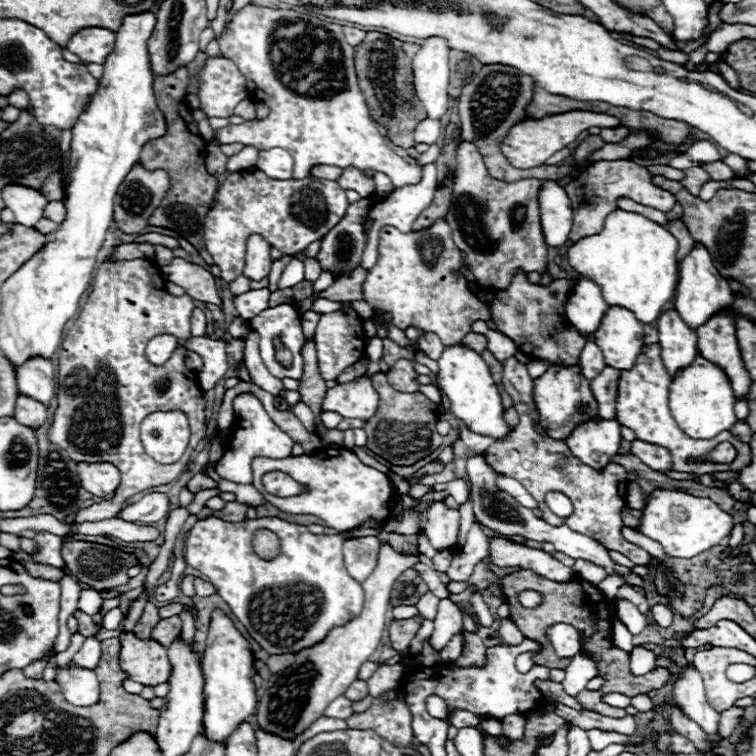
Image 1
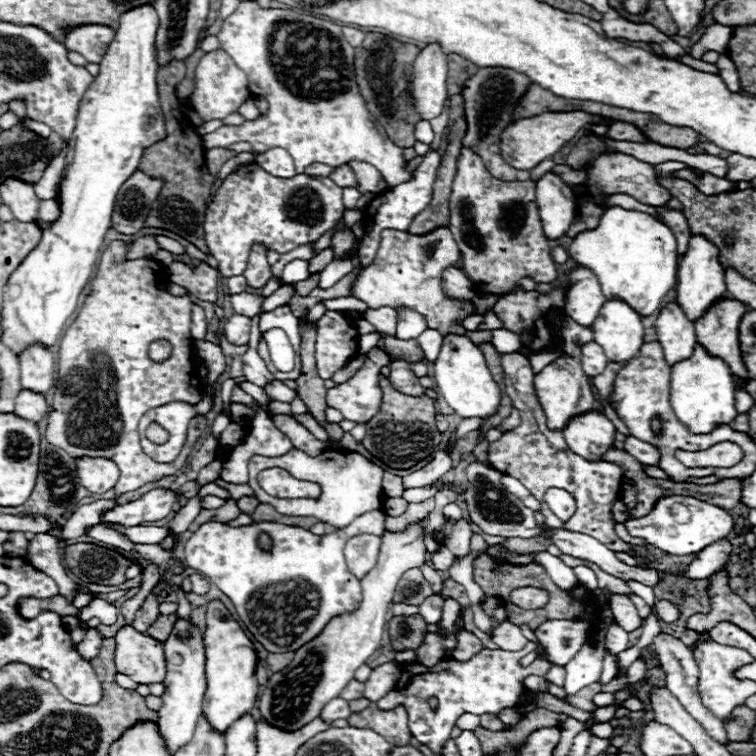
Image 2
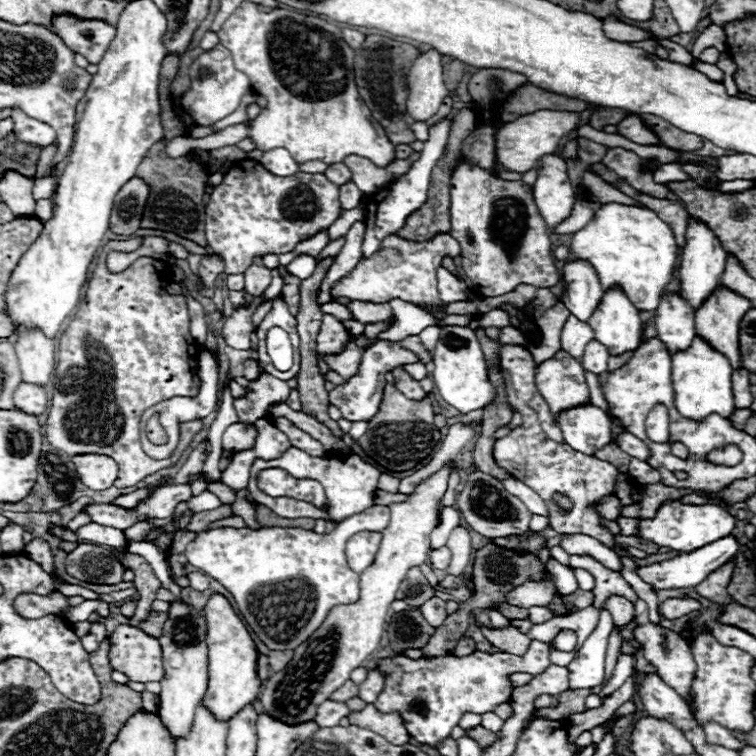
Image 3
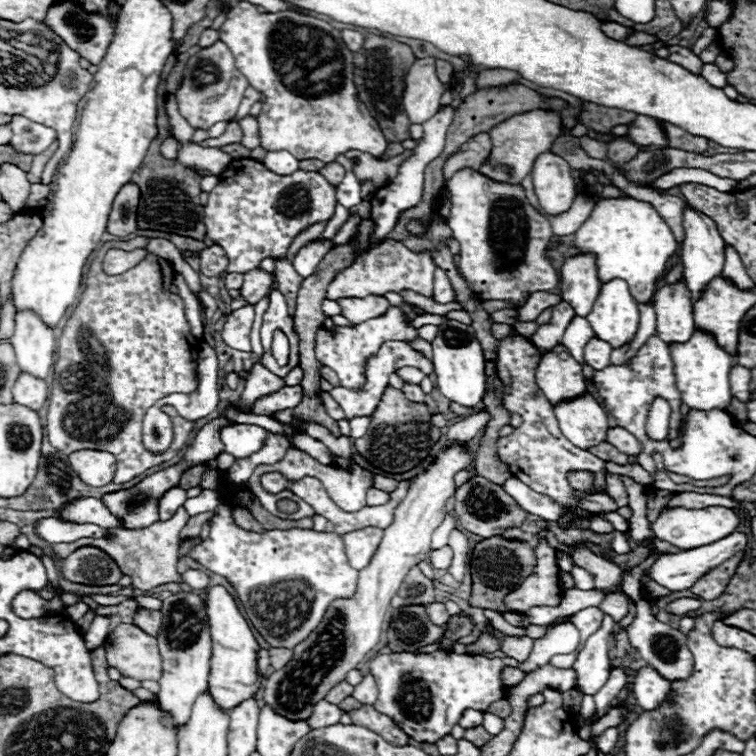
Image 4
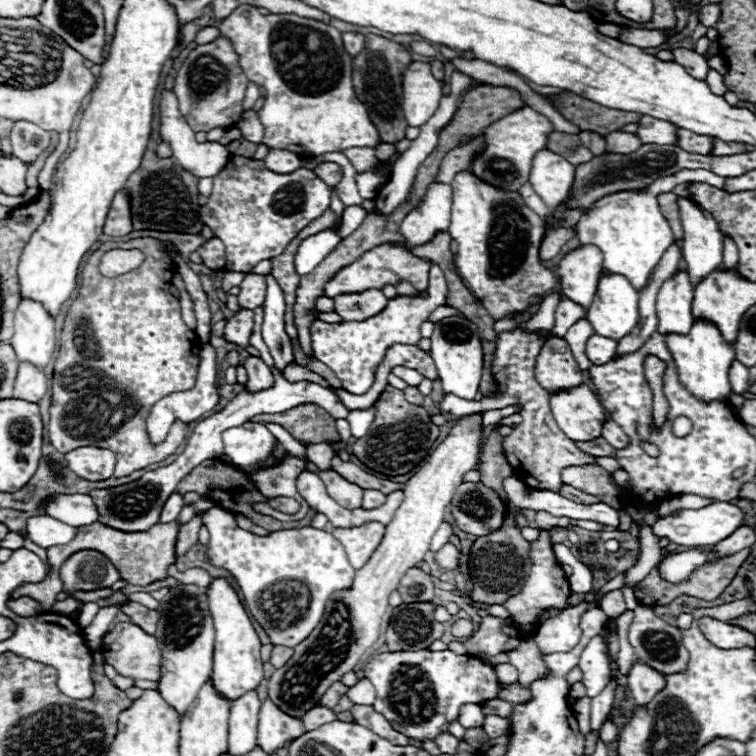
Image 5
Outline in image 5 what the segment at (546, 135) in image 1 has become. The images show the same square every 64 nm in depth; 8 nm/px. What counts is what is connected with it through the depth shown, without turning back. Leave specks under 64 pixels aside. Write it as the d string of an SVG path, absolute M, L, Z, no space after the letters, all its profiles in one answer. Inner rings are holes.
M524 106L520 110L514 110L512 114L496 120L494 124L490 124L482 136L484 136L484 142L486 142L486 148L482 154L474 156L472 160L472 166L470 166L470 172L500 188L500 190L520 190L522 184L528 182L528 174L530 174L530 166L532 166L532 158L538 150L546 148L546 140L548 140L548 134L552 132L552 124L546 116L538 114L536 110Z

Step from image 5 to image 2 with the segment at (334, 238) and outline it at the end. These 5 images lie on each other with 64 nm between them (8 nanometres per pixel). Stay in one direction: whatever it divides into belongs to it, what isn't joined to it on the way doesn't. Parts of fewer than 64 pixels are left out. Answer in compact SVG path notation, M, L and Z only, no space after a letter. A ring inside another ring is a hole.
M292 260L290 264L286 264L284 274L282 274L284 284L300 282L300 280L306 280L306 278L310 278L310 272L308 272L308 260Z

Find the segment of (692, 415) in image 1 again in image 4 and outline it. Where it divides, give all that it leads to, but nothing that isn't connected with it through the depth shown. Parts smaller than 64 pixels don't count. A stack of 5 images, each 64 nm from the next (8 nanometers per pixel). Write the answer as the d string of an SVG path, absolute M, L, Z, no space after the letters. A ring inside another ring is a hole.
M696 328L688 342L670 344L670 354L674 362L674 372L676 372L676 386L678 390L682 390L682 398L684 398L684 406L682 406L684 414L688 414L688 408L728 410L730 400L732 400L728 374L730 374L730 368L734 366L734 358L732 354L728 354L716 344L716 338L712 334Z

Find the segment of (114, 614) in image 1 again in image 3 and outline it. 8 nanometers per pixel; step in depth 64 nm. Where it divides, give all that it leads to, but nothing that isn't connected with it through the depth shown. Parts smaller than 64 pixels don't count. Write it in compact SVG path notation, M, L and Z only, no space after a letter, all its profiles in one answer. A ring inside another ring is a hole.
M84 600L80 606L68 608L68 612L64 614L64 618L74 624L74 622L88 620L90 612L98 612L102 616L108 616L108 604L106 602L96 602L96 600Z

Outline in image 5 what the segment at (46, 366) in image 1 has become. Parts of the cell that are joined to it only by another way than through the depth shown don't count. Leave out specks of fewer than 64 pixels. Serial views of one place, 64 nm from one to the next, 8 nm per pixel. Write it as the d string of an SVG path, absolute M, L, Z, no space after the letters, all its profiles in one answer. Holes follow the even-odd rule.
M20 300L14 316L14 336L10 340L20 362L34 362L46 368L54 356L56 330L54 316L46 312L40 302Z

